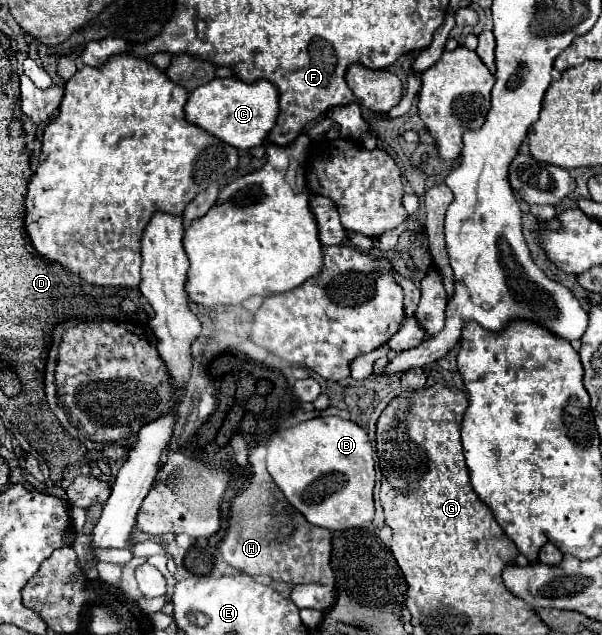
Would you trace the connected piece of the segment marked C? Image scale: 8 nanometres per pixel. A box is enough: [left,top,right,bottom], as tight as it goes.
[185,77,279,149]

